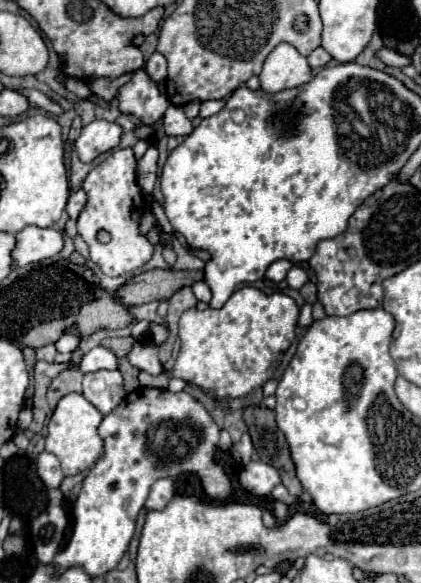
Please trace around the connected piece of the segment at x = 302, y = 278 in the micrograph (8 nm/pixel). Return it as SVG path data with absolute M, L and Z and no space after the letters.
M292 267L292 269L288 271L288 275L286 275L286 281L288 281L288 285L290 285L292 289L300 289L300 287L308 281L308 277L306 277L306 273L304 273L300 267Z

